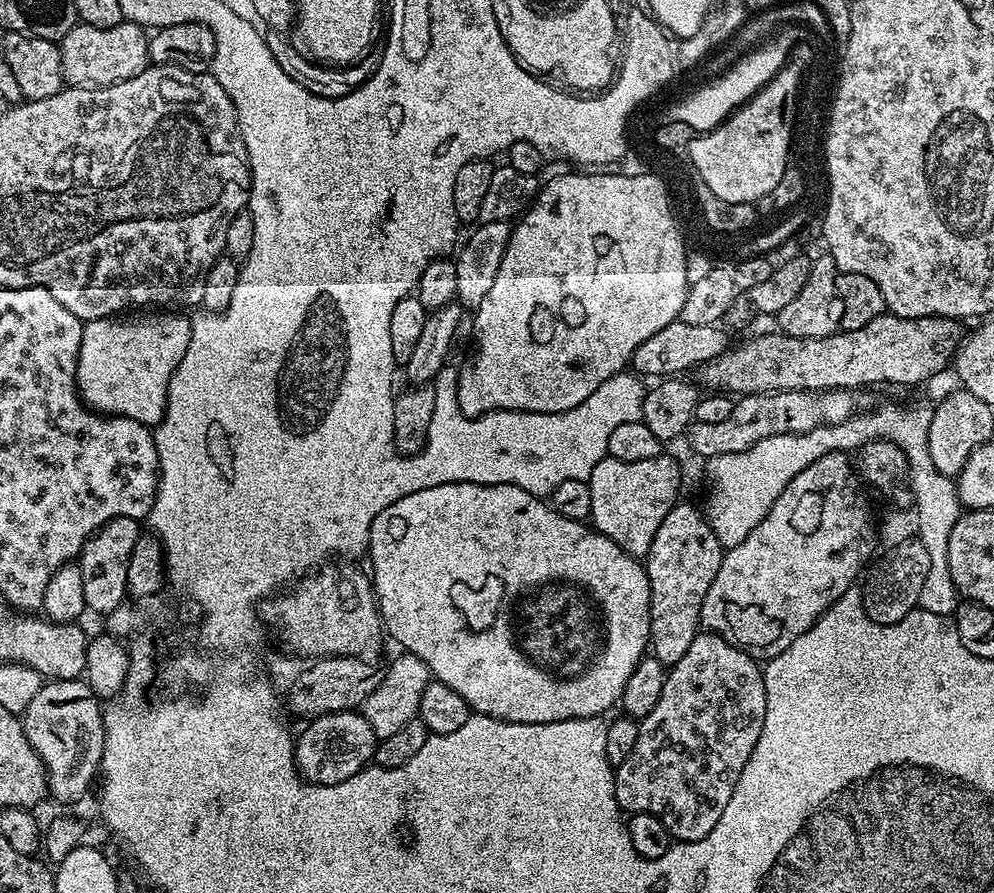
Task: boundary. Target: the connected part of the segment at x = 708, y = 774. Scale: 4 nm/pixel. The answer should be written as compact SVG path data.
M707 630L697 632L694 642L690 642L690 650L686 650L686 655L667 669L662 694L658 697L654 710L650 710L650 714L646 714L646 718L639 721L638 742L634 745L634 750L630 750L630 758L626 758L626 762L622 762L615 769L618 806L628 814L633 812L654 814L654 818L658 818L662 826L666 826L673 841L687 842L706 838L706 834L710 834L710 830L718 826L718 818L722 818L722 810L726 810L726 802L730 802L730 794L734 794L734 786L758 742L758 734L762 734L762 722L766 722L766 686L761 665L733 641L725 640L715 632Z

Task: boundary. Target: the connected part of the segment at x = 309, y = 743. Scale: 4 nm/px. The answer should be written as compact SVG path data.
M356 710L317 716L303 725L304 733L294 740L296 769L310 784L337 784L363 772L376 755L378 743L370 722Z

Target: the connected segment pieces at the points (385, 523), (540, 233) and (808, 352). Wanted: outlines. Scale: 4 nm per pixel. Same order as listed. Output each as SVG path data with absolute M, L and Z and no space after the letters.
M458 482L457 484L430 486L426 490L418 490L414 494L406 494L406 498L398 498L398 502L390 502L390 506L386 506L386 510L382 510L382 514L378 514L374 518L374 522L370 526L370 538L368 539L366 556L367 559L372 559L370 579L376 594L376 607L380 609L380 618L385 633L391 639L393 636L404 647L401 649L407 655L422 658L422 662L426 662L429 673L435 679L441 680L446 686L450 686L450 690L458 690L458 694L462 694L462 698L466 698L469 709L473 713L482 716L493 716L495 720L509 720L515 724L545 724L546 722L558 722L559 720L577 720L578 718L586 718L587 716L600 716L604 714L604 711L611 704L615 705L619 701L620 695L624 693L624 687L630 678L630 674L634 674L634 666L638 666L638 662L644 659L646 649L650 644L648 635L650 634L650 602L652 601L652 591L648 585L648 574L645 565L637 557L631 556L629 552L623 552L614 541L606 538L601 532L596 531L595 528L585 523L585 521L567 520L565 516L553 510L551 503L547 499L522 490L522 486Z
M568 170L565 176L556 176L548 185L541 187L536 193L535 200L532 201L530 207L519 217L518 223L512 229L512 237L506 246L506 254L502 254L502 262L498 266L498 278L494 278L494 286L490 286L486 298L482 298L482 302L474 309L476 321L472 324L472 336L476 339L476 349L472 352L472 357L468 360L468 365L460 372L460 377L456 380L456 392L454 399L458 402L458 406L464 411L465 416L485 416L487 412L492 412L492 402L496 400L498 412L565 412L574 406L578 406L582 402L586 402L586 398L590 398L590 394L594 394L594 390L598 390L598 386L602 386L602 382L606 382L606 378L610 378L614 374L625 371L629 367L634 350L638 350L638 346L642 346L642 342L646 342L646 338L650 338L650 334L658 334L658 330L662 330L662 326L673 324L678 319L682 310L682 302L686 302L686 294L690 283L687 274L688 256L682 254L680 250L680 241L677 240L676 228L669 219L668 207L666 206L666 197L664 188L659 188L654 182L646 180L628 180L617 179L614 174L600 173L591 170Z
M885 314L874 318L870 326L862 326L862 330L841 330L826 338L794 338L785 336L779 330L771 330L765 336L752 336L741 344L735 343L718 358L701 364L695 369L694 376L705 389L720 394L735 394L737 397L763 392L857 390L856 388L868 388L871 384L920 384L923 380L938 375L947 364L949 367L953 363L956 350L962 343L960 327L961 321L945 316L902 318Z

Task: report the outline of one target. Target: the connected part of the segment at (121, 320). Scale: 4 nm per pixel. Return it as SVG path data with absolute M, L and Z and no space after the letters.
M144 310L139 314L117 314L87 321L82 330L76 371L76 389L80 392L80 399L93 412L105 416L125 416L149 426L159 424L166 410L170 378L174 378L178 362L182 362L190 346L191 329L191 319L180 310Z

